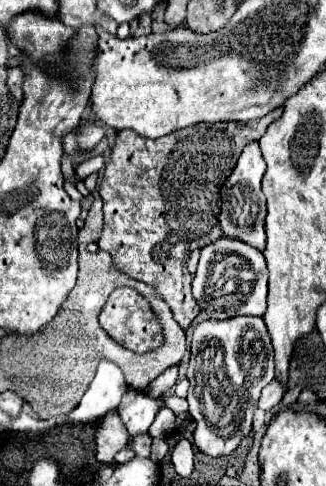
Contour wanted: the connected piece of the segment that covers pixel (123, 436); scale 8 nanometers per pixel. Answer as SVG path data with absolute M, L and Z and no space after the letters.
M117 410L105 412L97 430L97 460L101 464L111 464L113 456L125 446L127 438L127 428L121 424Z

